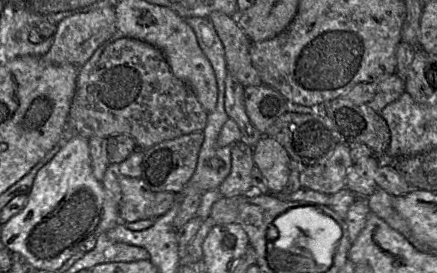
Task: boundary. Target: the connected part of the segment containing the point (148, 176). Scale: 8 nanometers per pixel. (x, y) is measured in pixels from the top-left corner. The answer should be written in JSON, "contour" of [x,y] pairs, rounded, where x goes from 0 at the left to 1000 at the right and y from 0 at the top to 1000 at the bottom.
{"contour":[[[465,480],[442,484],[380,513],[327,553],[323,656],[350,707],[414,703],[437,659],[453,597],[453,568],[467,516]]]}

